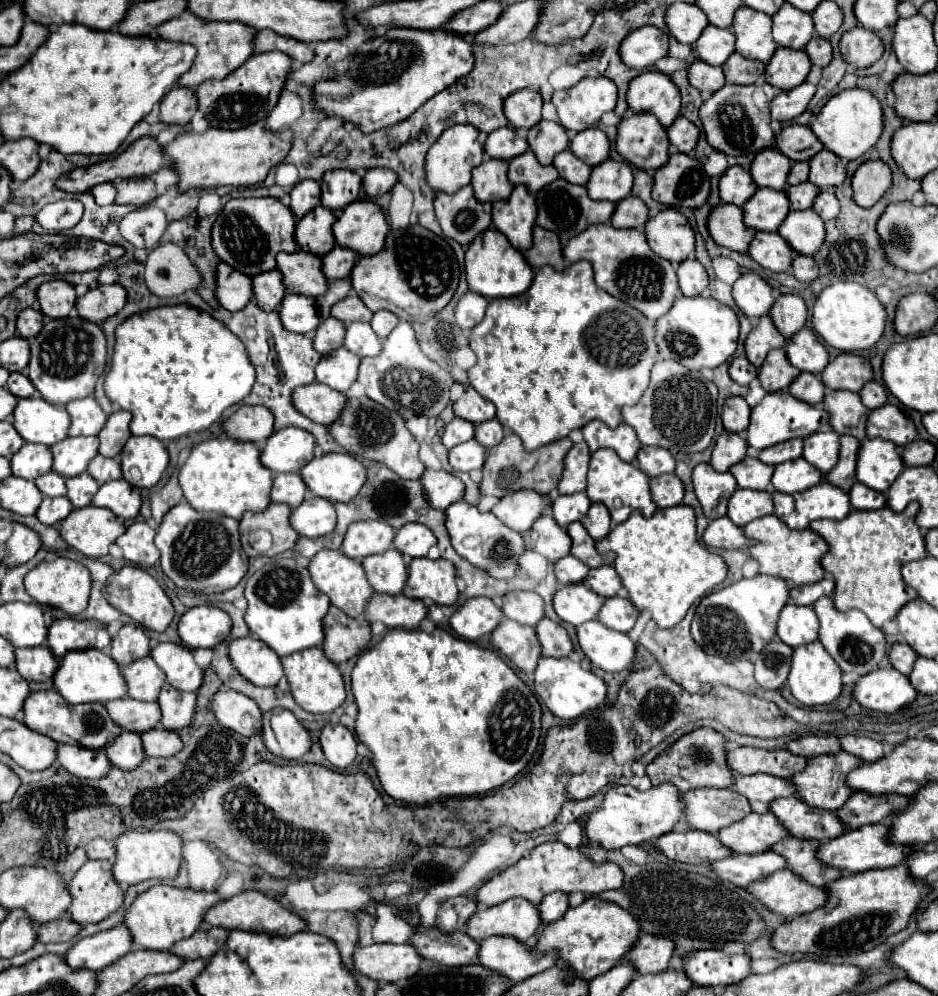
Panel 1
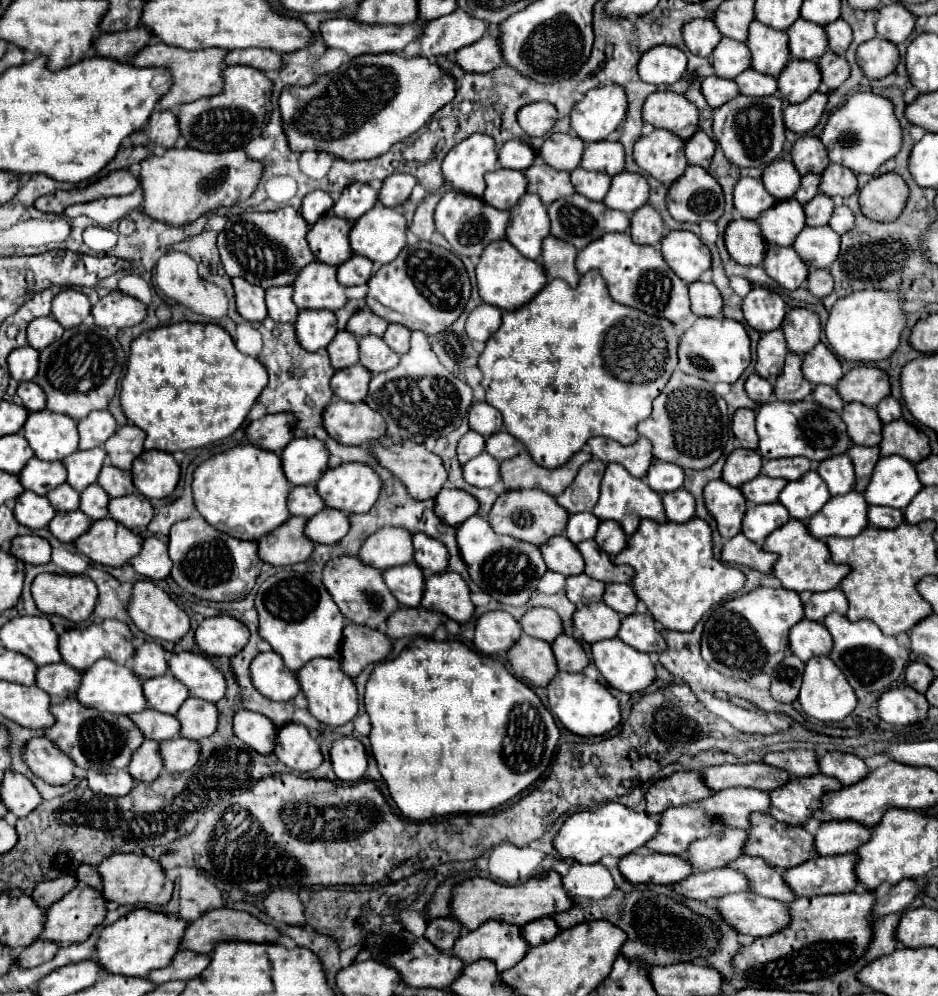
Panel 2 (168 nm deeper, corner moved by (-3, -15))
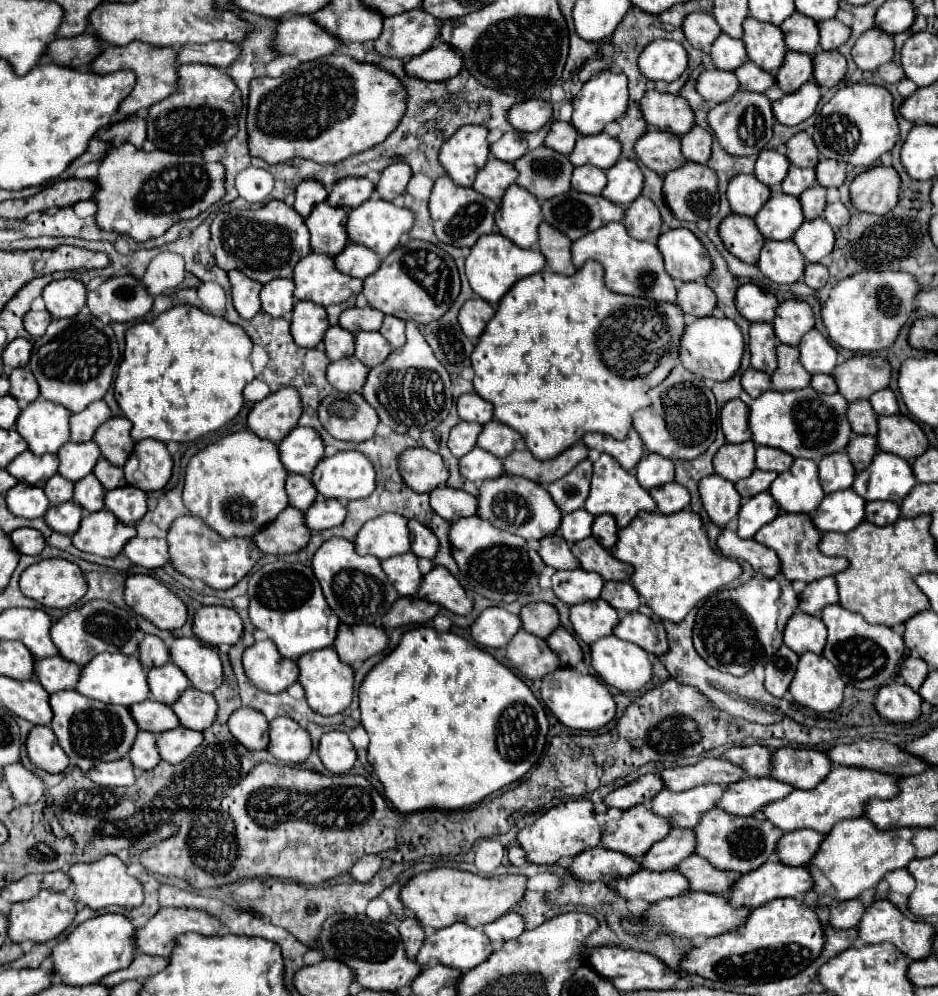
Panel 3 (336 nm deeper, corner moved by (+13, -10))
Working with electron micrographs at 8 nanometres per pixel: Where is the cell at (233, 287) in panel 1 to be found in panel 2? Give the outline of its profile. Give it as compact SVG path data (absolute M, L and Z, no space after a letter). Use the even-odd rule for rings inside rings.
M232 278L234 294L236 294L236 310L248 322L258 322L266 318L264 290L260 286L252 286L244 278Z

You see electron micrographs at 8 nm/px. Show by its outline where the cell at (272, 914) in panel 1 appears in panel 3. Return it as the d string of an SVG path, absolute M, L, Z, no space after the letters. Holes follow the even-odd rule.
M164 907L160 909L146 925L136 927L136 949L148 955L170 957L172 953L172 937L178 933L198 933L198 935L214 935L220 929L220 921L196 909L176 909Z

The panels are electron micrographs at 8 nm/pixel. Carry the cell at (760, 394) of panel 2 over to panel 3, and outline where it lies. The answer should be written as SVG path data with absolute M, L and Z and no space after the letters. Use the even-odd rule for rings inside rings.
M746 369L744 375L742 375L742 387L744 387L744 391L746 391L752 399L756 399L756 397L760 397L764 391L768 391L770 385L772 385L770 375L764 373L764 371Z

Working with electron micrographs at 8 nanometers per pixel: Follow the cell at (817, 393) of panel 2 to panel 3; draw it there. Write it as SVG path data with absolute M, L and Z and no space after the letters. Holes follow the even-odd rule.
M814 375L810 385L812 385L818 393L826 393L826 395L832 395L832 393L838 391L836 381L832 379L832 375Z

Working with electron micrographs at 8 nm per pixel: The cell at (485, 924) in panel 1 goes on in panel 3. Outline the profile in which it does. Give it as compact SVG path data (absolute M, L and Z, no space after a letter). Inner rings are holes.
M454 923L450 927L428 931L422 949L416 955L420 965L438 961L446 967L468 971L486 961L492 953L490 939L480 927L472 929L464 923Z

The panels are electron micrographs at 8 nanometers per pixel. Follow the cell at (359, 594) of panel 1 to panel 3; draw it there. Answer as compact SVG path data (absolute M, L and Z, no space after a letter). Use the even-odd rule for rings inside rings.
M328 539L316 551L312 559L312 569L322 585L328 605L346 625L360 625L360 623L380 625L382 617L400 597L398 591L392 589L388 577L384 575L380 559L374 559L374 555L358 555L354 541L348 539Z

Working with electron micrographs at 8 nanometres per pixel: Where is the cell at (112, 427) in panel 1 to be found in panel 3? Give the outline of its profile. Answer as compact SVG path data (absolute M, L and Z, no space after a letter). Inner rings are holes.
M110 417L104 425L98 427L94 441L100 445L102 455L112 465L124 467L134 447L134 441L130 437L130 421L126 417Z

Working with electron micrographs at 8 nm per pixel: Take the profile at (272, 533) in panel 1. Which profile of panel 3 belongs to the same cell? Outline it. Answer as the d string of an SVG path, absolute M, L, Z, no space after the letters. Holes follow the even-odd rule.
M286 507L268 527L252 537L258 549L270 555L286 555L304 549L310 541L310 531L302 515L304 513L296 511L296 507Z

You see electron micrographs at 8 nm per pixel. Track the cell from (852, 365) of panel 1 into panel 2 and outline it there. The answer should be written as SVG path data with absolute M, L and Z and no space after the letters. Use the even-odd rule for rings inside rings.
M856 366L842 376L836 390L844 402L860 402L876 408L878 402L890 394L890 382L888 374L878 368Z

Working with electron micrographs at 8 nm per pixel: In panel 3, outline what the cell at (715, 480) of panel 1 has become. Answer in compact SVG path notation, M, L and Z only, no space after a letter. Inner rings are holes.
M710 475L700 481L700 495L704 509L718 527L726 527L740 511L740 495L728 479L720 475Z

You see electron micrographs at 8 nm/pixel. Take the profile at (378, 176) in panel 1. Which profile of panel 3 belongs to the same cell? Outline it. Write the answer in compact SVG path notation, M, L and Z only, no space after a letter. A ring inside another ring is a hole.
M402 161L392 163L390 167L386 167L382 171L382 177L376 185L376 191L382 199L392 201L398 195L406 193L406 185L408 185L410 177L412 177L412 169L408 167L408 163L402 163Z

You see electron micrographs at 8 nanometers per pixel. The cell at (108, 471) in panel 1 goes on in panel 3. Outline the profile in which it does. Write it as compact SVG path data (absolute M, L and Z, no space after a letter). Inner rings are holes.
M100 459L94 467L94 475L100 479L100 483L104 483L106 489L116 489L116 487L126 487L126 479L124 479L124 471L122 467L116 467L112 463L108 463L106 459Z

